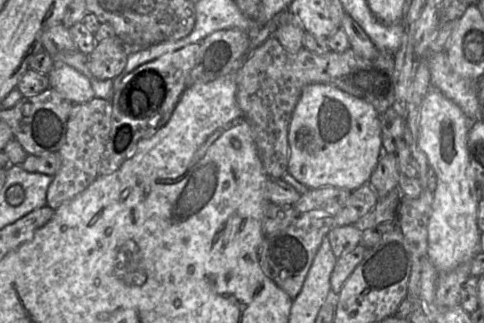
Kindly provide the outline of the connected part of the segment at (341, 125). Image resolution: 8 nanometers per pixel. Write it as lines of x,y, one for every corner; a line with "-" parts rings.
305,86
288,128
287,173
311,189
326,186
354,191
368,180
381,157
380,115
368,102
334,86

